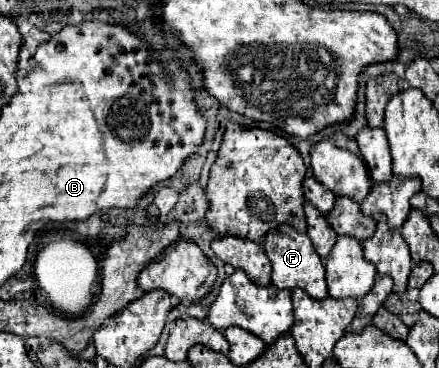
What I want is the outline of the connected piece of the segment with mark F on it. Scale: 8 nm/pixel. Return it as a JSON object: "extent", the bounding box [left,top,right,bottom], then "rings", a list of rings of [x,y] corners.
{"extent":[264,225,326,299],"rings":[[[280,225],[278,229],[270,231],[264,237],[264,251],[272,263],[272,283],[278,289],[304,289],[308,295],[316,299],[324,299],[326,291],[326,277],[324,277],[324,263],[322,257],[316,253],[310,237],[306,233],[298,233],[290,225]]]}

